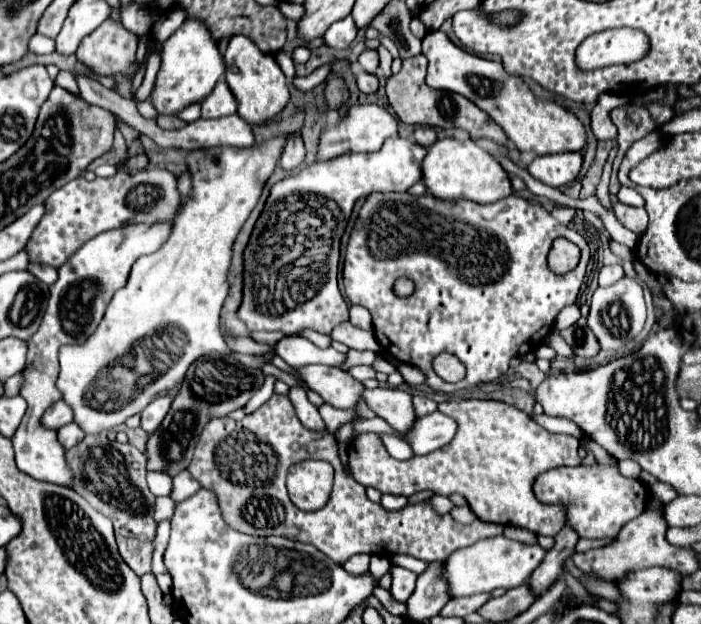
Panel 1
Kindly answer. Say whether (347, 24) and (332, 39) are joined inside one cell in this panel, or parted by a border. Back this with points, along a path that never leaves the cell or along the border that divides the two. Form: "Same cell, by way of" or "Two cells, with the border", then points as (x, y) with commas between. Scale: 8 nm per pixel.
Same cell, by way of (336, 28)

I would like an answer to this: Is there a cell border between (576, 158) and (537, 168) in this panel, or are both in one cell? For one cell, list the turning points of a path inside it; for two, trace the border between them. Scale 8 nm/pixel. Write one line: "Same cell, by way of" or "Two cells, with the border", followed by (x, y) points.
Same cell, by way of (545, 163)

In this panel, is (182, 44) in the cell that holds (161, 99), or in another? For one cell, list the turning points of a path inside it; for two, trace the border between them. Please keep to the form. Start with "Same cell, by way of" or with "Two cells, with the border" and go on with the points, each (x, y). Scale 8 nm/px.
Same cell, by way of (171, 65)

